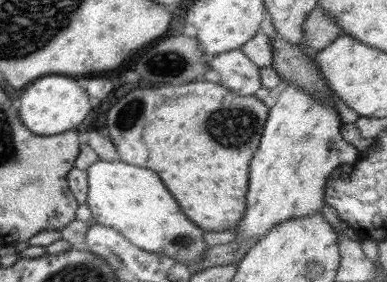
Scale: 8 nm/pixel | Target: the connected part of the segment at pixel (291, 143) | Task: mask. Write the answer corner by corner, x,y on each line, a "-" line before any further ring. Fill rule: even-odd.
287,85
283,91
279,90
279,93
278,101
269,109
266,125
264,125
264,138
260,140
260,146
258,146
258,150
254,152
254,158
252,158
252,162
250,162
250,186
248,186
248,194
246,194
246,210
244,211
243,218
239,220
238,224
236,224
236,228
234,228
238,234
234,241
241,240
241,238
257,238
259,242
259,240
264,238
264,235
268,234
279,222
286,222
289,218
298,218
299,216
312,216
319,212
323,208
324,190
328,176
330,176
332,170
343,164
353,166
355,162
358,162
358,159
361,156
355,146
352,146
350,143
343,140
343,137
341,136
341,127
343,126
343,123
341,122
341,116
334,105
330,105
328,101
316,99
314,95
310,95
310,92
298,88
296,85

